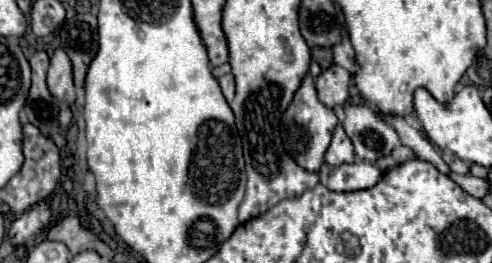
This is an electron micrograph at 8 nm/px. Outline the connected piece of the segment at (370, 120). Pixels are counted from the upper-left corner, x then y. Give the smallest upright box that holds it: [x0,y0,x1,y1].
[343,106,399,164]

